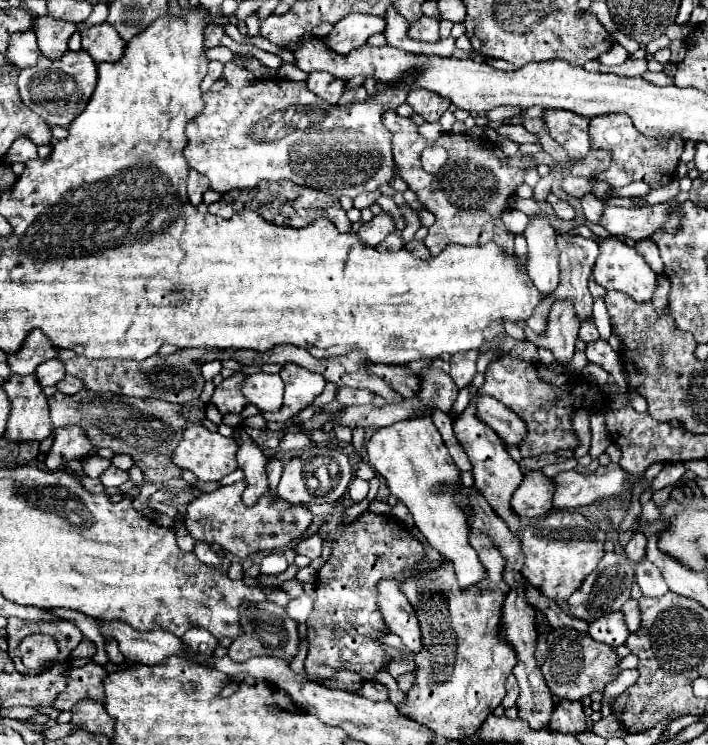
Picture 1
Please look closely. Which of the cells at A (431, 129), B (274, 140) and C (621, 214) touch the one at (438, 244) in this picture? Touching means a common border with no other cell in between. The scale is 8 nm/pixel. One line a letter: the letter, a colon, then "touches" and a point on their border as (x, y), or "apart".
A: touches (423, 135)
B: touches (392, 138)
C: apart

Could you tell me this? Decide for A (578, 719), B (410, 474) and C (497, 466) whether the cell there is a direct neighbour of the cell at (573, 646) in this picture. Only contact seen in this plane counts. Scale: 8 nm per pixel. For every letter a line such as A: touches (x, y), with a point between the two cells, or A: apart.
A: touches (569, 699)
B: apart
C: apart

